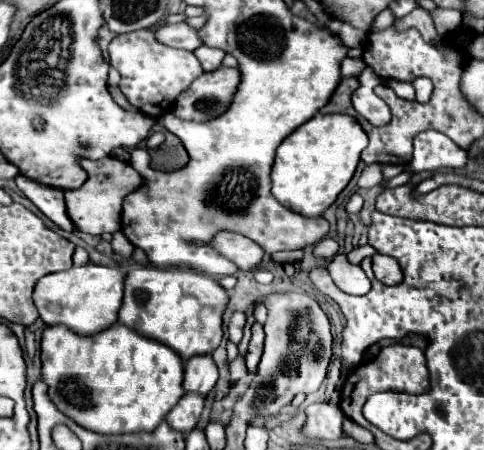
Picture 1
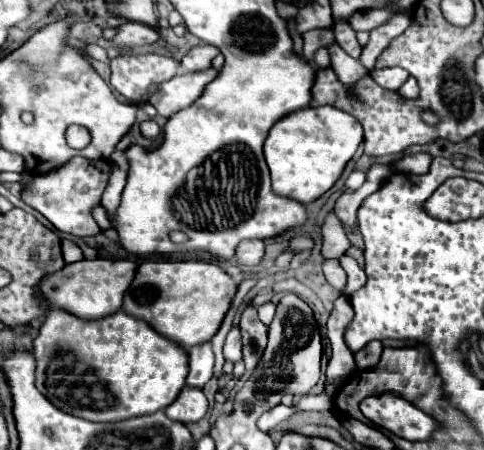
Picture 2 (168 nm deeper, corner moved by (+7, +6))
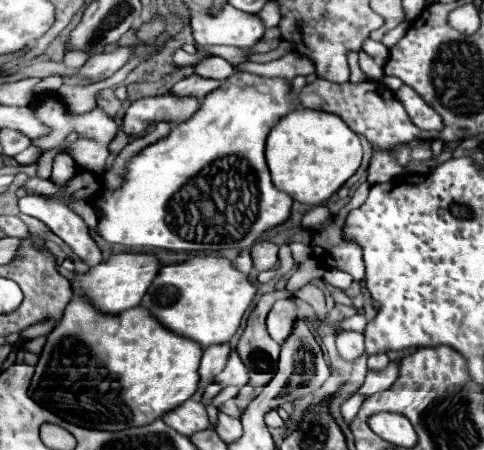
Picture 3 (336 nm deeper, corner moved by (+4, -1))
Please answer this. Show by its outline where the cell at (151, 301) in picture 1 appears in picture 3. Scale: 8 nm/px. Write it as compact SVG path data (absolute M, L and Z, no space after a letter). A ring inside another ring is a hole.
M198 252L188 262L160 268L140 306L154 314L154 318L168 330L198 342L204 350L212 344L224 344L236 334L254 294L254 284L248 276L238 272L230 260L216 254Z

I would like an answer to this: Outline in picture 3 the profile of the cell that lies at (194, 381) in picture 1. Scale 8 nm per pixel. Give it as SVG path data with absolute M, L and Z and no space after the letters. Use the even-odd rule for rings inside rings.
M218 344L218 346L210 346L204 350L202 360L200 360L200 388L206 388L208 384L214 382L214 378L224 370L226 366L226 358L230 352L230 344Z

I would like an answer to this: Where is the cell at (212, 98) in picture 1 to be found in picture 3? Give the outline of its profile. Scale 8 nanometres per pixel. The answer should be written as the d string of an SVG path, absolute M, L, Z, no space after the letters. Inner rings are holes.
M162 94L152 98L140 98L130 104L124 116L124 132L138 136L142 134L150 124L156 122L170 122L178 124L188 120L200 106L200 100L196 96L174 96L174 94Z

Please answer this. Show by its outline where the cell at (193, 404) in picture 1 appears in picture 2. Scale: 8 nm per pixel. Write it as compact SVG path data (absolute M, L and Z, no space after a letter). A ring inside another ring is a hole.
M185 387L181 389L179 397L165 409L165 413L169 419L181 421L181 423L193 423L207 413L207 399L201 389Z

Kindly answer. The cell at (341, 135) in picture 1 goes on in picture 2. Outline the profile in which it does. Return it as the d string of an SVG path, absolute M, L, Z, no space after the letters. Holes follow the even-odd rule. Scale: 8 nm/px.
M305 107L281 117L271 127L263 145L273 191L301 203L315 201L335 185L361 141L363 129L359 121L337 107Z

